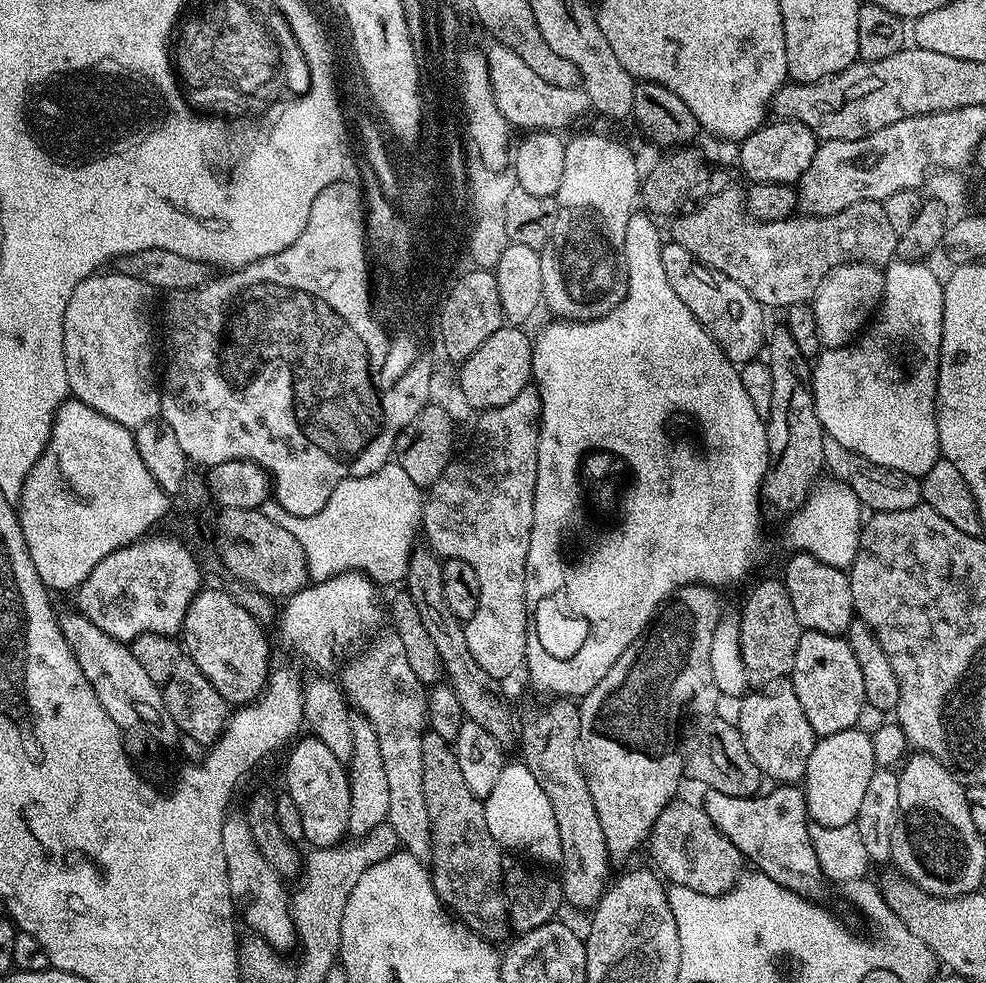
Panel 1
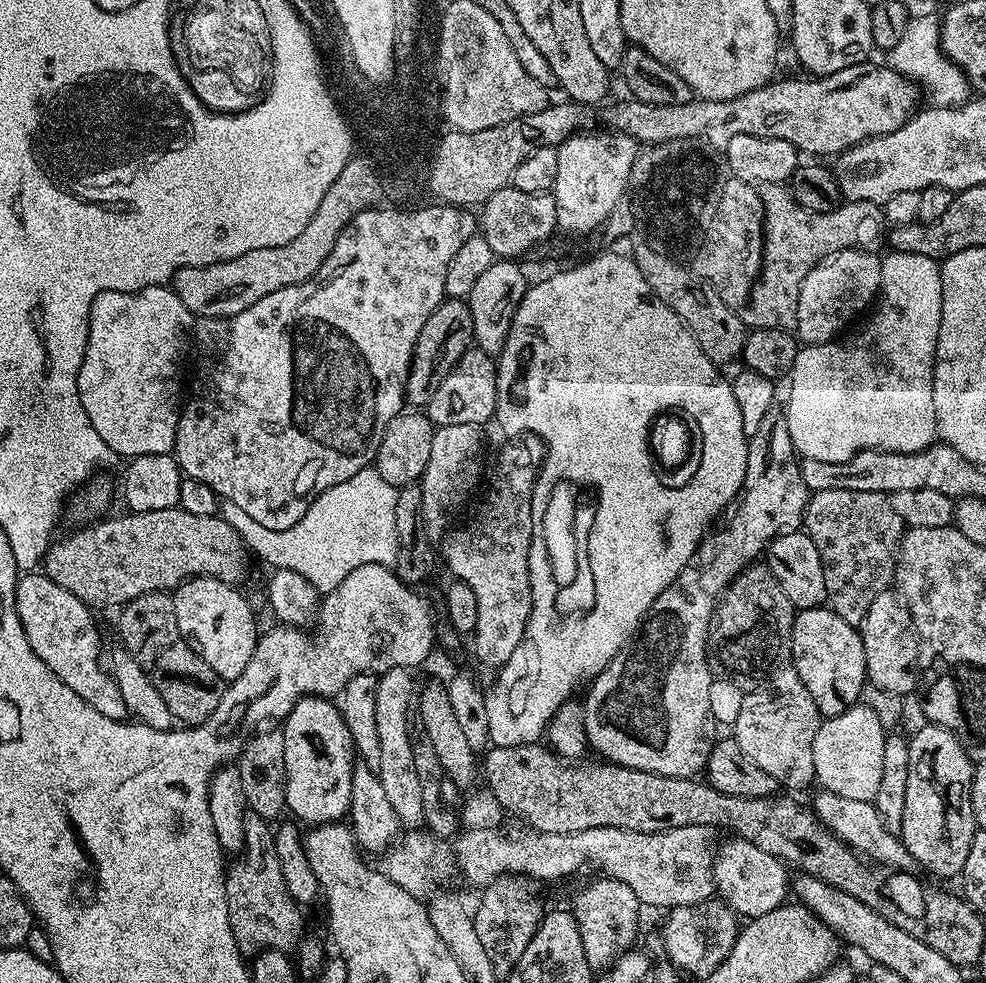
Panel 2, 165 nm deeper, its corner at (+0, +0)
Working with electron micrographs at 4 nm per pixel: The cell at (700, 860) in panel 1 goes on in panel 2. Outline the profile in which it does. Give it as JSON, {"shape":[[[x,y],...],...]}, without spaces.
{"shape":[[[737,836],[730,839],[721,848],[719,845],[718,859],[714,864],[714,888],[719,899],[744,918],[751,918],[757,913],[770,914],[770,910],[785,903],[787,896],[784,895],[788,890],[790,892],[789,869],[780,857],[755,848],[749,840]]]}

